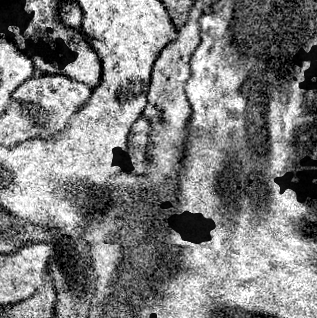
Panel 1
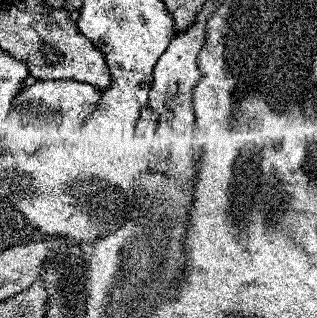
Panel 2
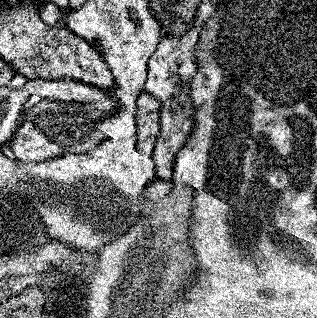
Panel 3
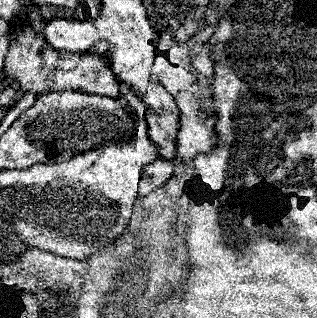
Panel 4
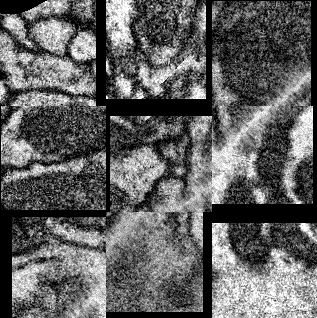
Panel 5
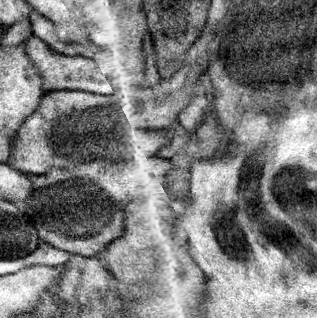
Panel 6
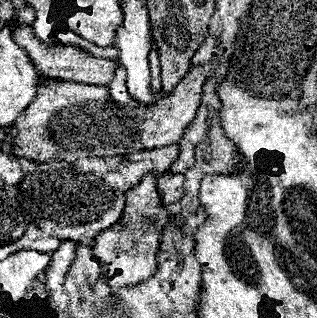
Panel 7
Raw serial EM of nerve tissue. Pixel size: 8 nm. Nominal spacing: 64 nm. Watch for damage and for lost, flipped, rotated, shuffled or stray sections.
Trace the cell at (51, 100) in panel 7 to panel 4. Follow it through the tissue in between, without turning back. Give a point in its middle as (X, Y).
(54, 127)

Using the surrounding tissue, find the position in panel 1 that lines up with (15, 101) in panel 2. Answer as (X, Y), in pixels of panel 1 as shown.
(12, 96)

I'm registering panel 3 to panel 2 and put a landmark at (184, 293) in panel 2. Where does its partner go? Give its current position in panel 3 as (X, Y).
(191, 293)

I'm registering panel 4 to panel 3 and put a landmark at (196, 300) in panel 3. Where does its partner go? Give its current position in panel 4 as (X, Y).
(181, 296)

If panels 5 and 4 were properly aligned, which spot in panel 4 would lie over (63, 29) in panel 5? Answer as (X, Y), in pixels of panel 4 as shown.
(80, 31)

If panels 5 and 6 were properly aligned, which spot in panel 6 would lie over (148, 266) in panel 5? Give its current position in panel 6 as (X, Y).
(156, 297)

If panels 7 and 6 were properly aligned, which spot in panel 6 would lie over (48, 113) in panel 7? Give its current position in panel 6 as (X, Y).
(51, 123)

